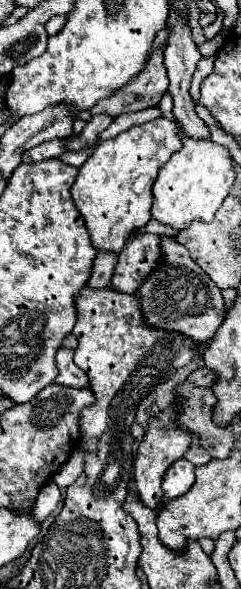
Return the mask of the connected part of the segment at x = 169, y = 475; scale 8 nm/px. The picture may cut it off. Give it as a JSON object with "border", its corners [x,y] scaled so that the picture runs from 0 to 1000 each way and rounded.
{"border":[[[739,779],[722,789],[697,793],[672,817],[672,830],[697,847],[763,840],[805,823],[805,796],[813,793],[780,779]]]}

